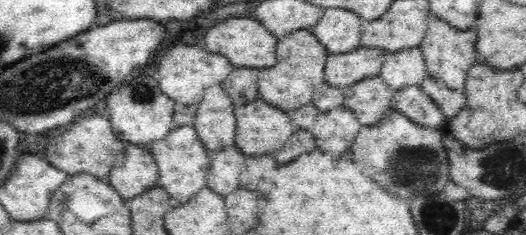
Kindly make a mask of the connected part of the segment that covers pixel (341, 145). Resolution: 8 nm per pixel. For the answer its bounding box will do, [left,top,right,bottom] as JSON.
[309,106,361,159]

